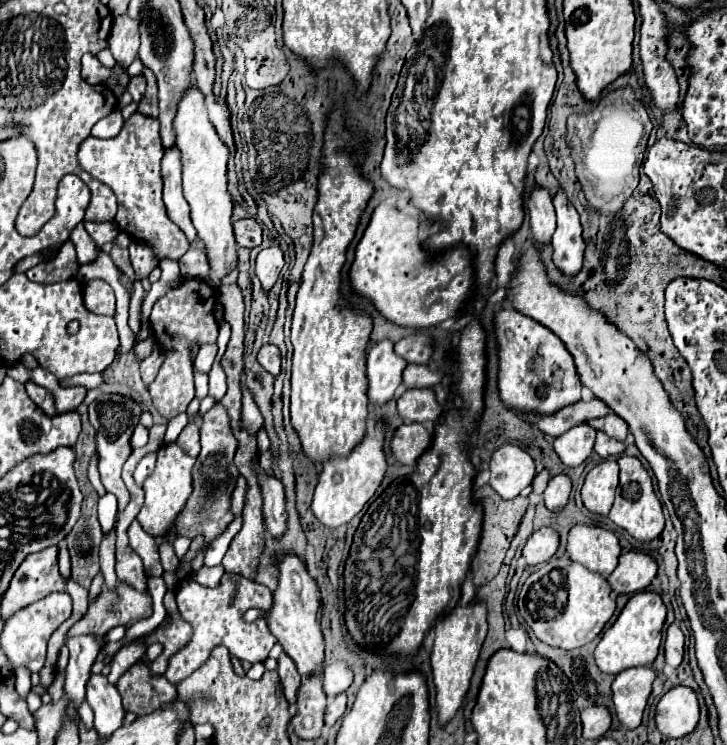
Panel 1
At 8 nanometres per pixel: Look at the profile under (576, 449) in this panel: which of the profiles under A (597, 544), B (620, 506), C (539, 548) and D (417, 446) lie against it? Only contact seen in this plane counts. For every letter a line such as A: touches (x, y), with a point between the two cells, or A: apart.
A: apart
B: apart
C: apart
D: apart

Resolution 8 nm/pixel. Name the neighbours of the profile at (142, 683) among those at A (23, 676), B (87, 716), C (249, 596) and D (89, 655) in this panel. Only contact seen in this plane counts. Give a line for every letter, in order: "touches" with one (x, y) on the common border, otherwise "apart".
A: apart
B: apart
C: touches (169, 681)
D: apart

